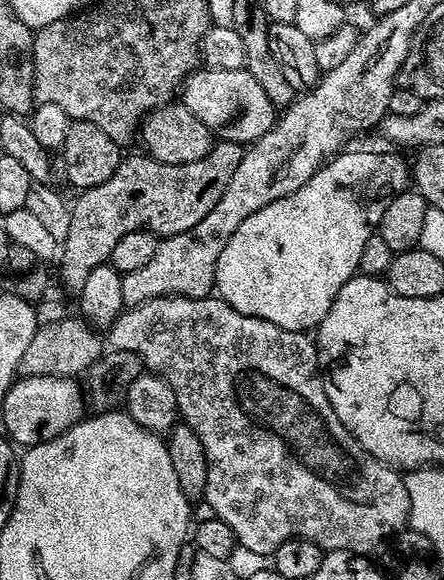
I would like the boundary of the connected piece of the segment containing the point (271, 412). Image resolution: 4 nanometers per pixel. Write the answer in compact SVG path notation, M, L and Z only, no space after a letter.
M183 294L147 298L145 302L137 302L134 306L127 305L118 319L110 323L108 333L111 342L109 345L113 349L133 352L142 360L147 371L161 375L161 378L171 385L176 396L176 404L181 408L181 421L194 429L196 436L200 436L200 444L204 444L204 452L208 456L208 484L204 502L214 509L211 510L213 517L224 520L224 524L232 528L237 545L247 546L252 552L273 555L278 546L287 542L289 538L308 538L326 552L334 550L366 552L369 546L378 546L385 538L393 539L398 531L407 529L410 497L406 491L406 479L390 463L381 462L376 456L369 454L336 416L326 395L327 383L320 373L318 348L315 339L309 333L280 328L263 318L244 316L217 296L186 298Z

